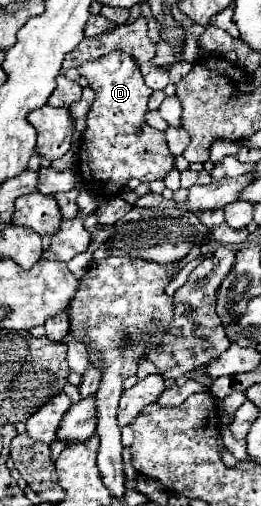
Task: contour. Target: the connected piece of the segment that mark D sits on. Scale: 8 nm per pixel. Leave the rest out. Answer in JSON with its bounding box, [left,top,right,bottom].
[78,50,174,198]

